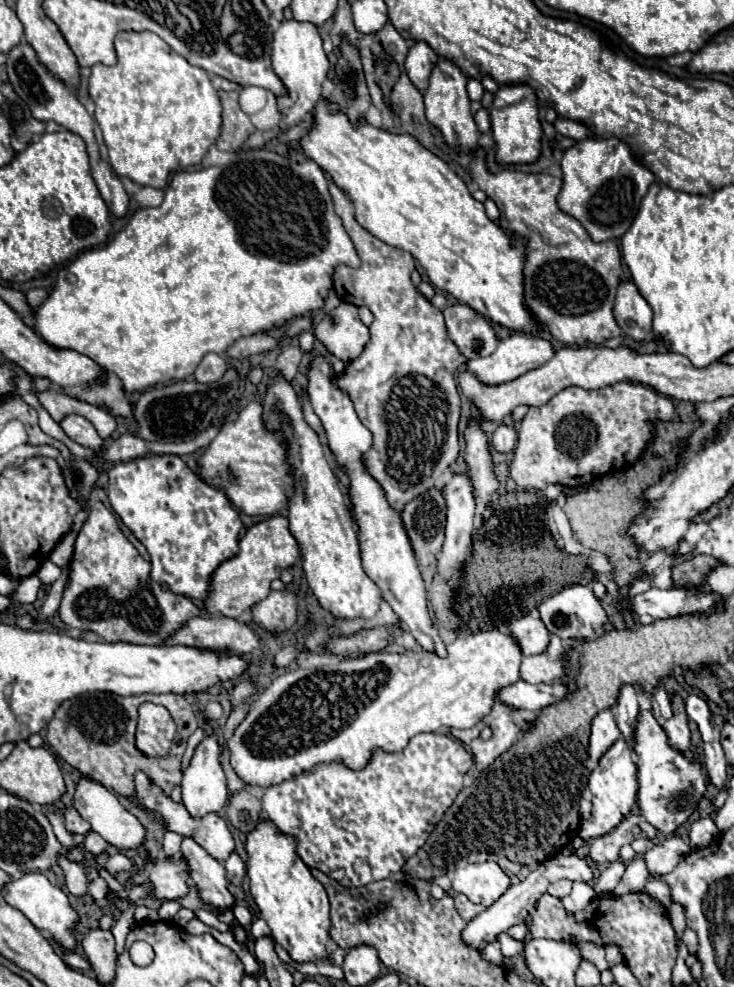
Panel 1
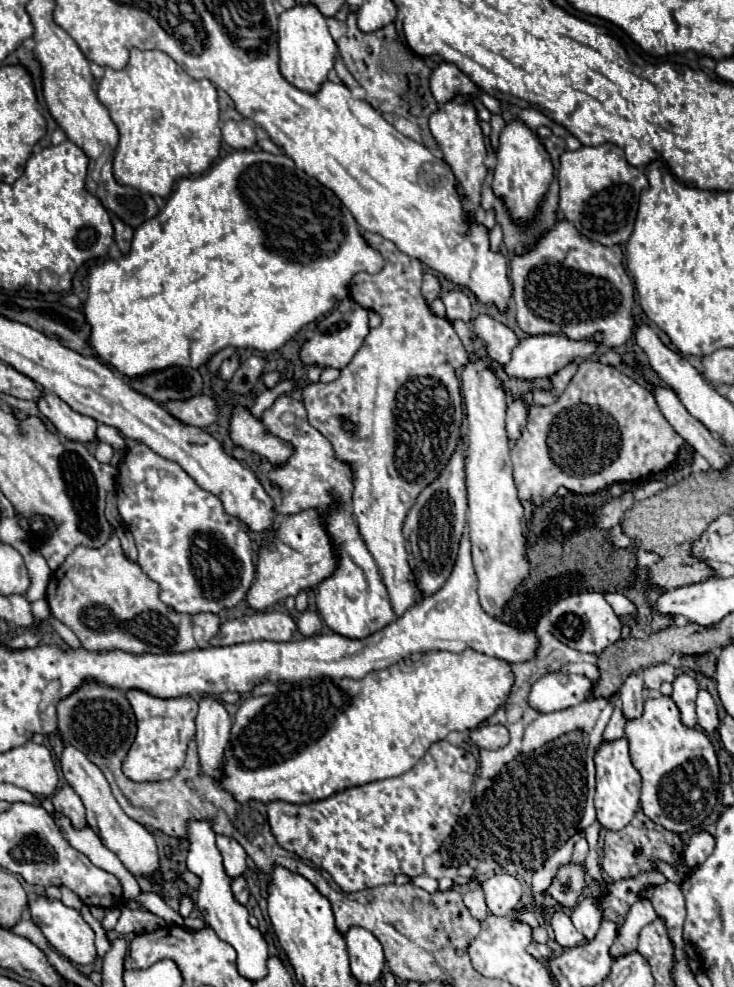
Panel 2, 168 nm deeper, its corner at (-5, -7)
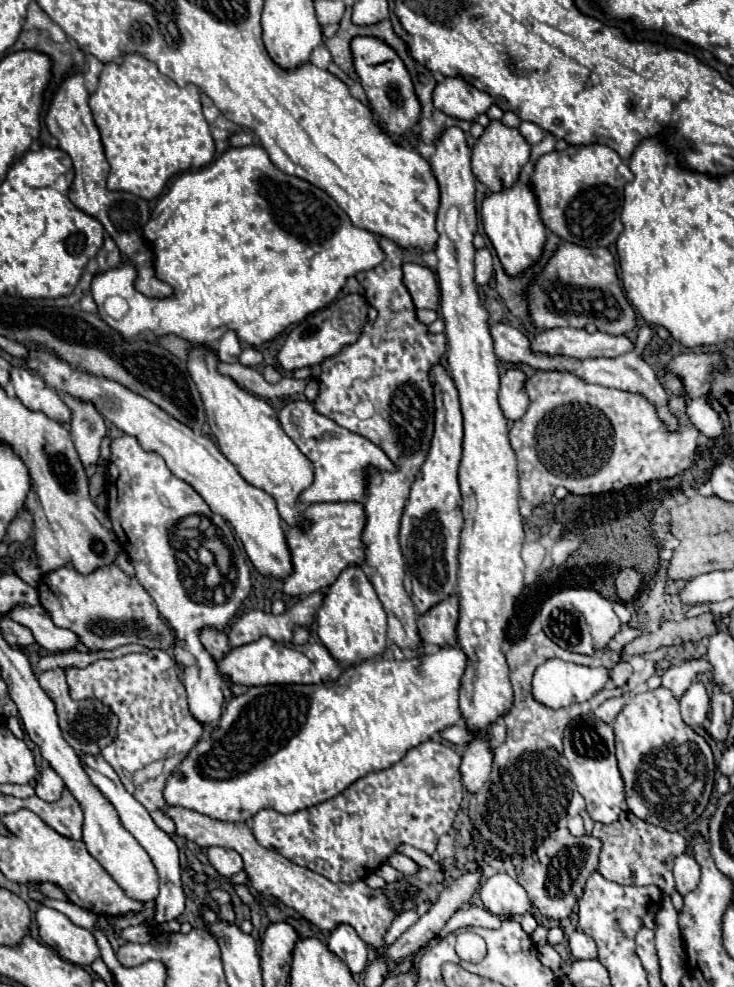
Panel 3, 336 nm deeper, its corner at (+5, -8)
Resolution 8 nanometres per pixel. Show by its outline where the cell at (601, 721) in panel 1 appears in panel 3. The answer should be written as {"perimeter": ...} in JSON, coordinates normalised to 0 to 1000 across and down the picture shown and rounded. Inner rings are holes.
{"perimeter":[[[850,703],[842,705],[842,707],[828,707],[823,713],[817,713],[817,715],[812,717],[812,727],[823,729],[826,734],[834,734],[834,732],[839,729],[842,721],[847,719],[850,711],[853,711],[853,705],[850,705]]]}

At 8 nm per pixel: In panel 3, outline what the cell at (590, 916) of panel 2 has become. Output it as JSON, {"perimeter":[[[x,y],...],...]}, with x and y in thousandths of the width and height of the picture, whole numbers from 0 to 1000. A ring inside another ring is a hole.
{"perimeter":[[[782,944],[777,950],[777,963],[779,963],[779,969],[785,973],[807,973],[815,969],[815,963],[812,963],[812,954],[796,946],[796,944]]]}

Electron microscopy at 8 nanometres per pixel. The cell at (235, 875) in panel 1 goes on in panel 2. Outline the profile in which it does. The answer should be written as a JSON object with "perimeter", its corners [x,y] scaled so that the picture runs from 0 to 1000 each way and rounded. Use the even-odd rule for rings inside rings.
{"perimeter":[[[324,887],[324,889],[319,889],[316,891],[316,903],[319,903],[319,909],[327,913],[327,915],[338,915],[338,895],[335,895],[335,891],[330,889],[330,887]]]}

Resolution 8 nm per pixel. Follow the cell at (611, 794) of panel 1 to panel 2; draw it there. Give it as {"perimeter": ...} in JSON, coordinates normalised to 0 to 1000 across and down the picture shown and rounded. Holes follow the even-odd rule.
{"perimeter":[[[839,749],[831,753],[820,753],[812,767],[812,805],[809,805],[809,816],[812,816],[812,826],[815,832],[820,834],[823,840],[828,842],[845,842],[858,834],[864,828],[869,814],[872,814],[872,783],[864,779],[858,765],[856,765],[856,751]]]}

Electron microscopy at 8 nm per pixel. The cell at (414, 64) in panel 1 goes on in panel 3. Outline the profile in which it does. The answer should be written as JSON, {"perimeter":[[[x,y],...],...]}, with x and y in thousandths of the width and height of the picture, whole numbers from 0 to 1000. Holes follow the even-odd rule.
{"perimeter":[[[605,79],[591,91],[591,107],[624,122],[646,124],[654,116],[662,116],[673,104],[670,97],[643,89],[629,79]]]}

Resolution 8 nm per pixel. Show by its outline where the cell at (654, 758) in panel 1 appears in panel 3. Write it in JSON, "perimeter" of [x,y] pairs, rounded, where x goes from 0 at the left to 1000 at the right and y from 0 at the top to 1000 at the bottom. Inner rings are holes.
{"perimeter":[[[905,695],[864,703],[834,738],[858,823],[910,843],[929,843],[959,823],[973,798],[973,766],[965,752],[929,729],[924,709]]]}

